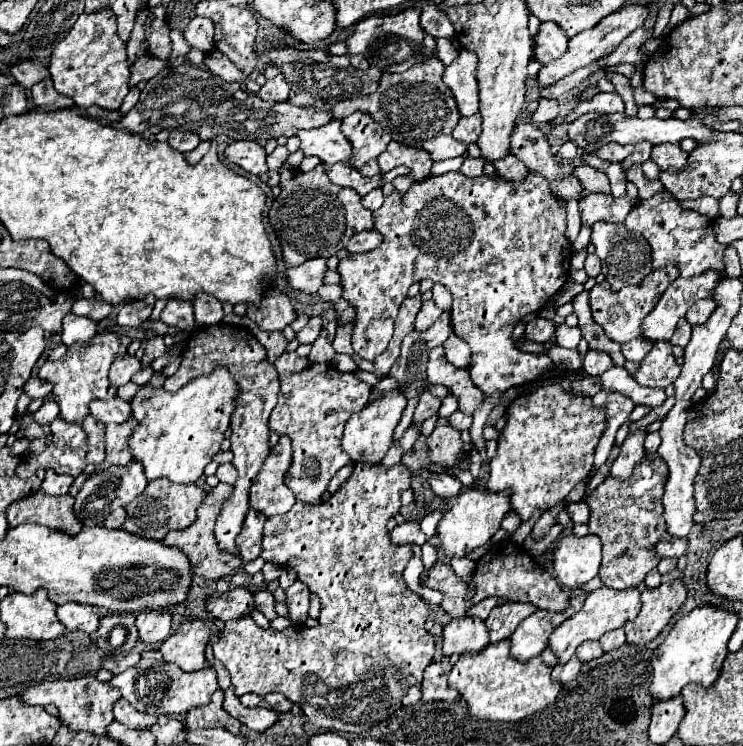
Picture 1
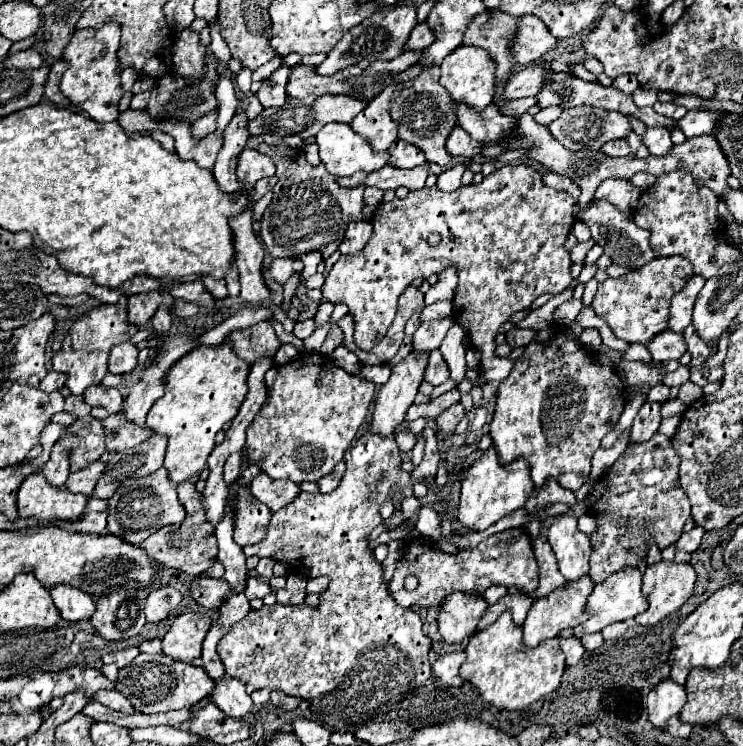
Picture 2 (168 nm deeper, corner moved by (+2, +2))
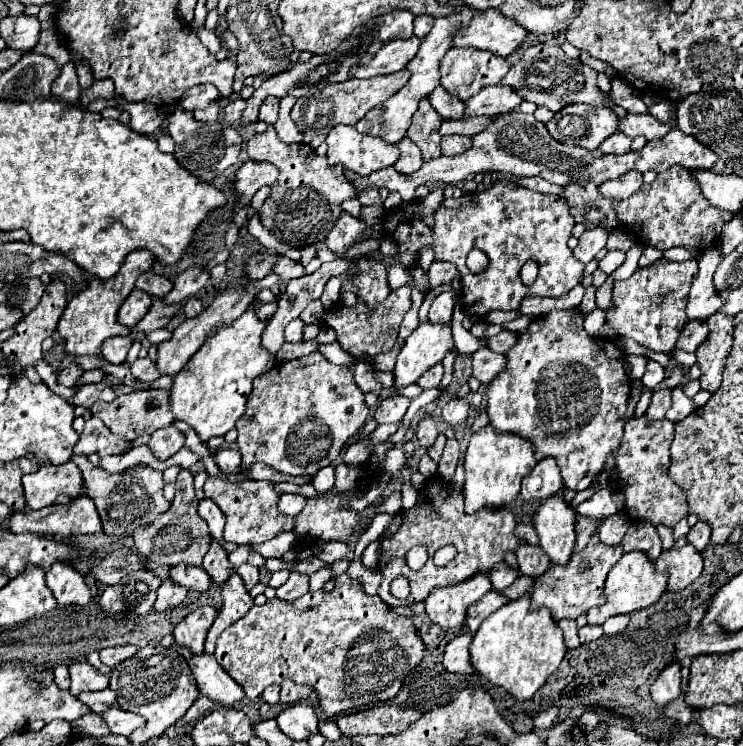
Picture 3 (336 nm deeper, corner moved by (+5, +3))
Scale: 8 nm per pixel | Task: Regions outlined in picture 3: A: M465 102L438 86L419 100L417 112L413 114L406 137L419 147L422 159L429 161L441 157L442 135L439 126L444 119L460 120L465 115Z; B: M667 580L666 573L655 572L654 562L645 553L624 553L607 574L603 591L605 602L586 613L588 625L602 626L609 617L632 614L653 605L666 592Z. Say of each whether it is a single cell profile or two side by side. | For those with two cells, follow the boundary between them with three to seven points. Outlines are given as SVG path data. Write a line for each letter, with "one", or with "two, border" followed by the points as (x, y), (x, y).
A: two, border (428, 95), (430, 105), (442, 119)
B: one

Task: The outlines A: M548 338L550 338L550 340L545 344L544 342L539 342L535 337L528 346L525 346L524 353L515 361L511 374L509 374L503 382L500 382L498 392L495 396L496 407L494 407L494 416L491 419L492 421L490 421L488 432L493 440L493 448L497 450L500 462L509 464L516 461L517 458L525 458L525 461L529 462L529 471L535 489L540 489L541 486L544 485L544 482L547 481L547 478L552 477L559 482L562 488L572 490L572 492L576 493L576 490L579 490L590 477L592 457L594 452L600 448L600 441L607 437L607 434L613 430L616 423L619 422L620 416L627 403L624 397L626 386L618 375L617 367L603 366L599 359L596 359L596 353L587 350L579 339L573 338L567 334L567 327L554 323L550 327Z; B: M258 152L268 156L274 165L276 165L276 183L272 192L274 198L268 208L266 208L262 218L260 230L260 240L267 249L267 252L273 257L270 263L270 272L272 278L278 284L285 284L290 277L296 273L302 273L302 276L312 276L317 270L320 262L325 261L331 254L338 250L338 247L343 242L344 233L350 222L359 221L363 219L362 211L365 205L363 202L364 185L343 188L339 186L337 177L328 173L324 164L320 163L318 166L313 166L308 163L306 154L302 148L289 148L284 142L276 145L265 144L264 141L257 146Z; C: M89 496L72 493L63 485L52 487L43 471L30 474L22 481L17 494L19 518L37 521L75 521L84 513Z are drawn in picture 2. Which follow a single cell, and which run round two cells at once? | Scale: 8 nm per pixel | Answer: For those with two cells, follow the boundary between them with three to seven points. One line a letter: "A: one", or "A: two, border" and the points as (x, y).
A: one
B: two, border (273, 258), (295, 257), (302, 263), (301, 272)
C: one

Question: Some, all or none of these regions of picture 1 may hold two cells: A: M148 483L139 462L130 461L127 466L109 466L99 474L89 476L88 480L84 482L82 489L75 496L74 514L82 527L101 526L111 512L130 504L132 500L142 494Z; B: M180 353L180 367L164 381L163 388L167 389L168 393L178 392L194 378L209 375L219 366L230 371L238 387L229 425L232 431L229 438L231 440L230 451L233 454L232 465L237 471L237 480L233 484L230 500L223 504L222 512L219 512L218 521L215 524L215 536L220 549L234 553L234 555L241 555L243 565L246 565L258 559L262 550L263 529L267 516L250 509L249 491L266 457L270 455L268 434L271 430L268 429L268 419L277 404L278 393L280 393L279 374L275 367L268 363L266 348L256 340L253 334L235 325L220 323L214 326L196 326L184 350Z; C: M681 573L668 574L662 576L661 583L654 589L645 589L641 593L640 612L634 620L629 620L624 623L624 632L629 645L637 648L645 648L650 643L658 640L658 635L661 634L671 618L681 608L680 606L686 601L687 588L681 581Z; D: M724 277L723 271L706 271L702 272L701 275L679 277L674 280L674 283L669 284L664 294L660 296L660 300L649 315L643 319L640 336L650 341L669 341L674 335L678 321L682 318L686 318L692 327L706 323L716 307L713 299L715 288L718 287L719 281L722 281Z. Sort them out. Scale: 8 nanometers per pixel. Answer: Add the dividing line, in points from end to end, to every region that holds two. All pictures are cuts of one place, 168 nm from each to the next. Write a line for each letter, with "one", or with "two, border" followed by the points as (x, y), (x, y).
A: one
B: two, border (250, 509), (243, 517), (241, 526), (234, 538), (239, 554)
C: one
D: two, border (712, 298), (698, 299), (687, 310), (685, 317)

